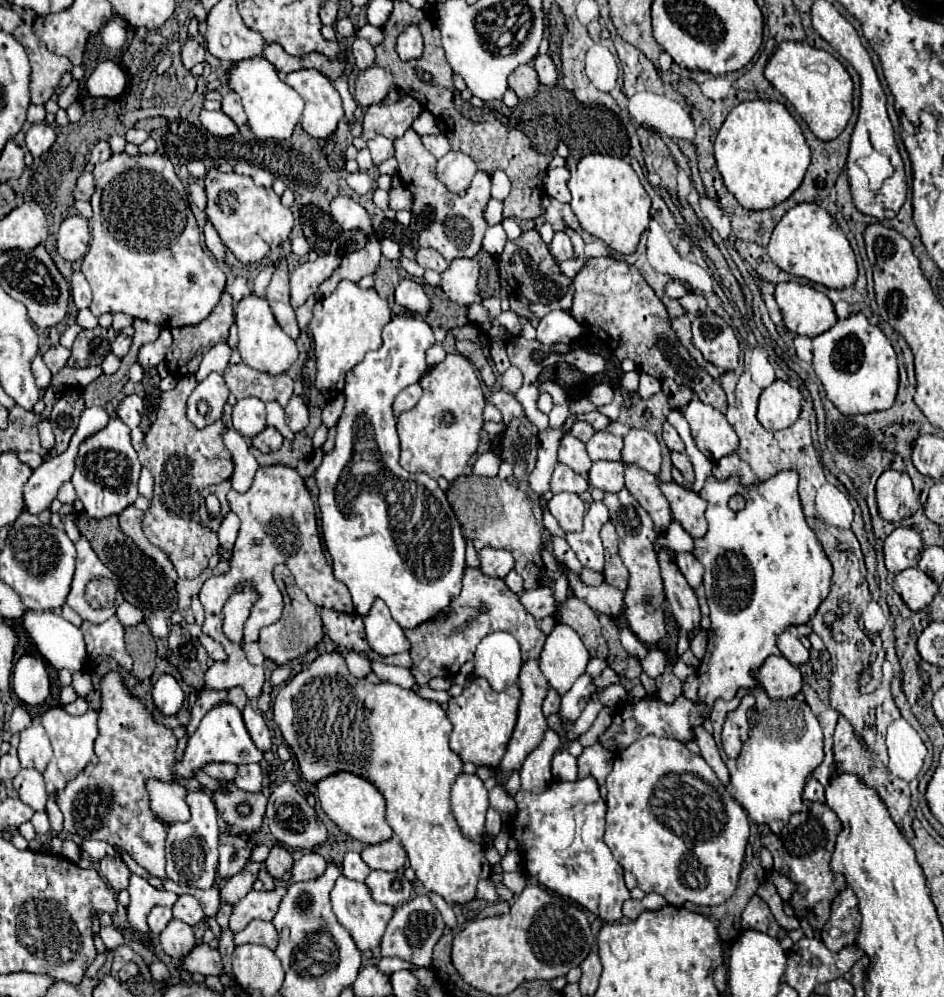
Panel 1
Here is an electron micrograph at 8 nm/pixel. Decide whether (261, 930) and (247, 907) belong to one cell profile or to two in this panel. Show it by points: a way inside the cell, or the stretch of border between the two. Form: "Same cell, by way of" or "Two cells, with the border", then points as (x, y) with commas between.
Two cells, with the border (236, 934), (245, 929), (253, 919), (272, 922)

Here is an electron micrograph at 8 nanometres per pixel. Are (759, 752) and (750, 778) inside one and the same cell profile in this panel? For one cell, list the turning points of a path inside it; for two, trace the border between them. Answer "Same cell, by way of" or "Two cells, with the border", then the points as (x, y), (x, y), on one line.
Same cell, by way of (757, 765)

